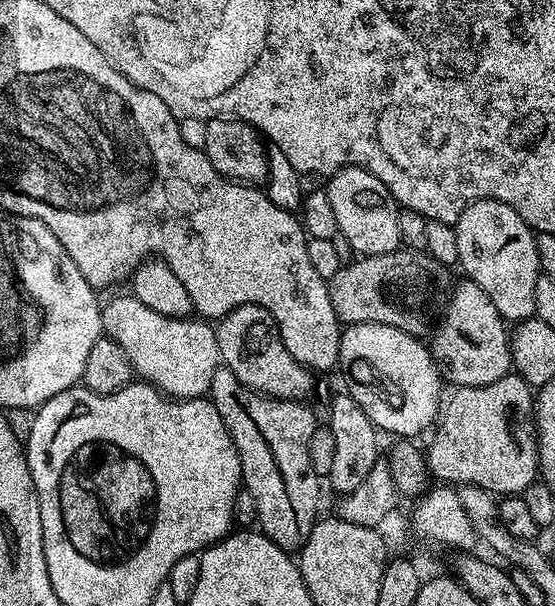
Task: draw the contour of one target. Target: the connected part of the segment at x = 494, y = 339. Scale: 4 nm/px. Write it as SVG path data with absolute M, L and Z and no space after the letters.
M466 278L460 281L454 285L453 295L434 329L435 341L430 341L429 347L436 365L441 366L446 379L448 376L455 388L485 386L512 371L509 328L481 286Z

